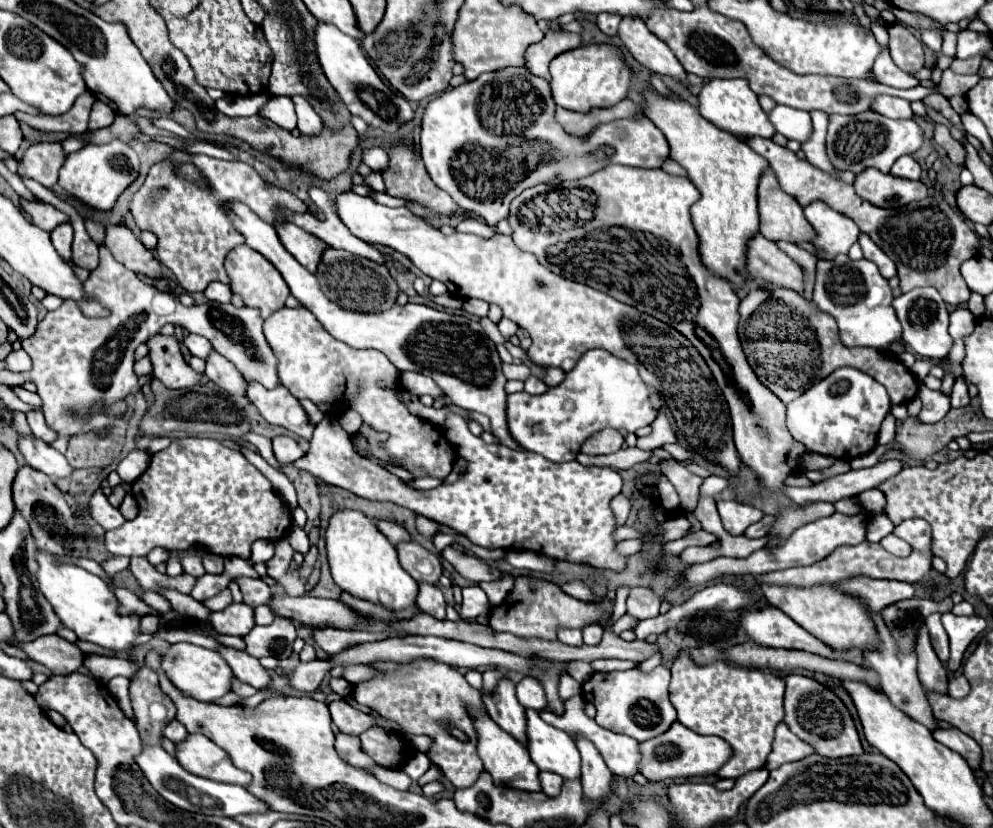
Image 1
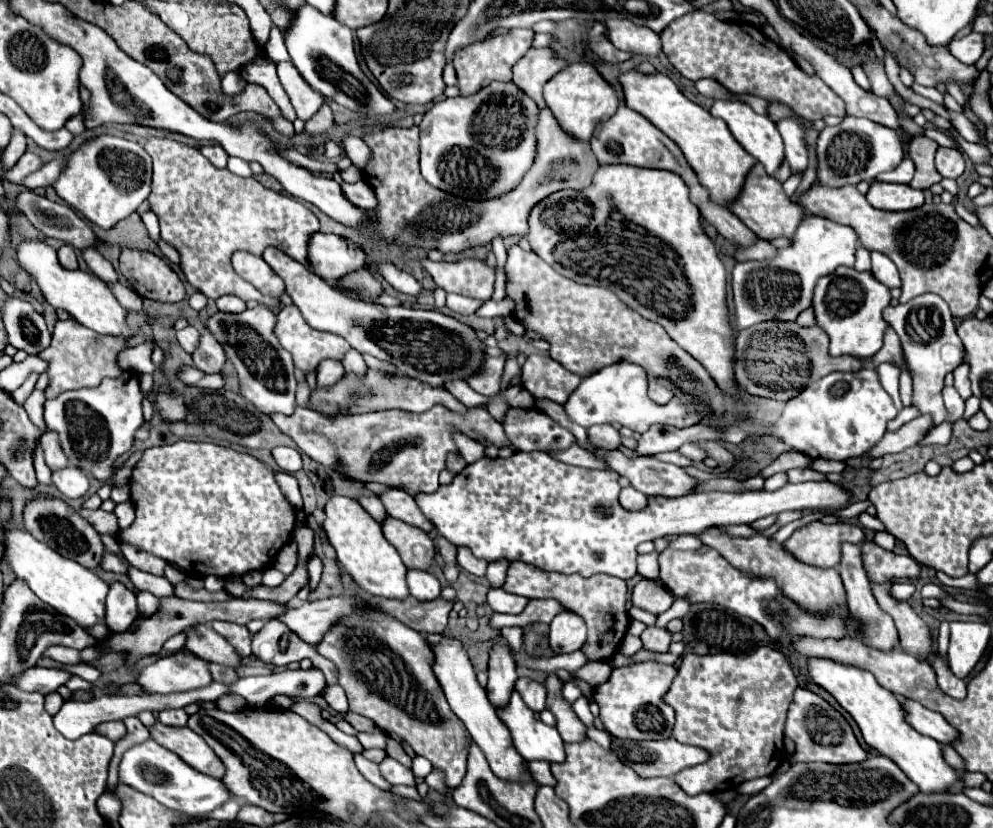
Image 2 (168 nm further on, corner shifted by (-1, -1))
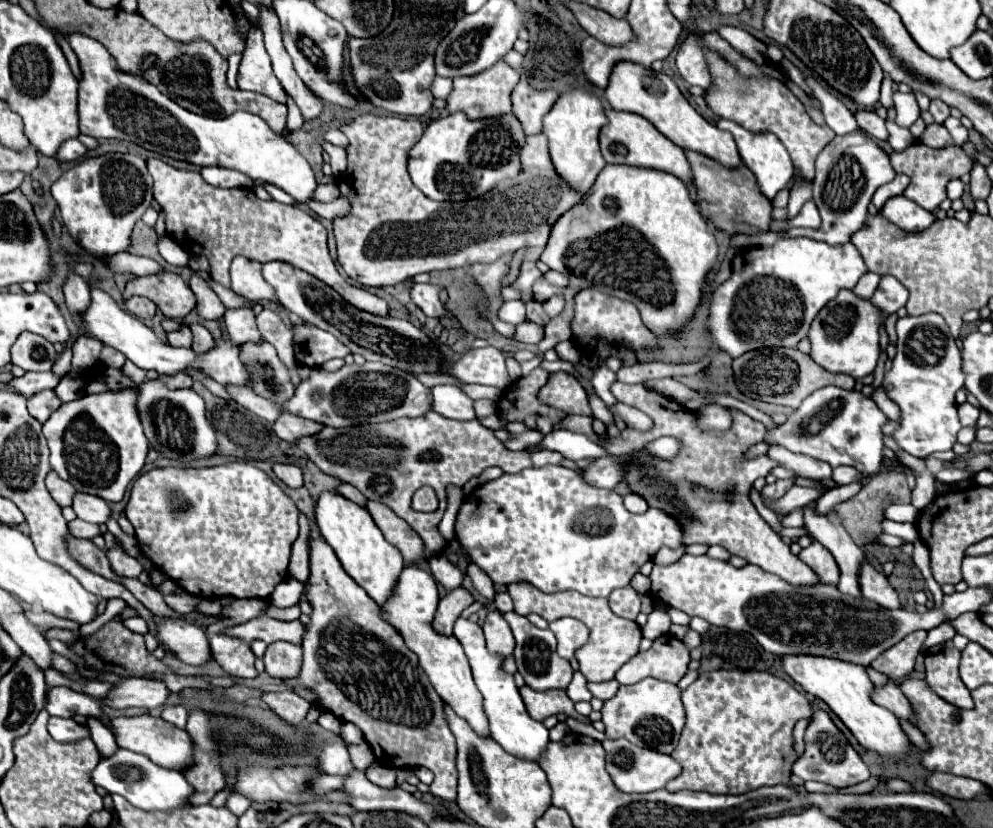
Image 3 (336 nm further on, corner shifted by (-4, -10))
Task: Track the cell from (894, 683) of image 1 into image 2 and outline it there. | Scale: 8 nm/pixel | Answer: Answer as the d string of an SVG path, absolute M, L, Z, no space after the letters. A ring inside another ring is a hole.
M843 543L841 553L843 555L841 555L841 565L839 565L839 575L843 579L843 587L845 587L845 593L847 593L849 611L863 623L863 631L859 635L861 641L869 647L875 647L875 649L881 649L881 651L891 651L899 643L899 635L897 635L897 629L893 625L893 619L885 611L881 611L881 607L877 605L877 601L873 597L867 573L861 565L861 545Z

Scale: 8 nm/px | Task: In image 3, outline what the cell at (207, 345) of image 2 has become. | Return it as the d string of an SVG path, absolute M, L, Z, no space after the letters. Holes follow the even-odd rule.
M192 324L190 326L192 334L194 334L194 342L192 342L192 350L196 354L206 354L214 348L214 338L212 334L202 326L202 324Z

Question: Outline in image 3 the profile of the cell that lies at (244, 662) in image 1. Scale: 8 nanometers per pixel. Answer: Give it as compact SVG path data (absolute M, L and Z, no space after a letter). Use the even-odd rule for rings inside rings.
M156 618L158 624L158 636L160 640L172 650L176 652L176 656L192 666L200 666L206 664L208 660L212 660L212 648L208 642L206 632L190 622L184 620L160 620Z

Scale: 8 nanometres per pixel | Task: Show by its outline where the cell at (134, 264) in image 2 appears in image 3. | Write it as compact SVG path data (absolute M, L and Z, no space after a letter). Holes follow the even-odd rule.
M166 270L132 278L124 290L124 298L128 296L146 296L166 318L176 320L182 320L196 306L196 298L190 286L178 274Z

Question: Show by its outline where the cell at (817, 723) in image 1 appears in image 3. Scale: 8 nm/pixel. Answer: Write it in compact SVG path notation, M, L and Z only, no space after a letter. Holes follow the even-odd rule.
M818 708L810 716L804 742L806 742L806 752L792 766L792 774L800 776L802 780L818 780L836 788L848 788L870 778L868 766L862 762L858 752L850 746L850 742L844 738L844 734L836 728L836 724L824 710Z

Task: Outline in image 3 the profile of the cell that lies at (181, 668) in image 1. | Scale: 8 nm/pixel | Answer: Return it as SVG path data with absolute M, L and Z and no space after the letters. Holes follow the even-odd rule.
M126 678L124 682L114 684L114 694L104 698L104 704L112 708L144 708L144 710L154 710L166 704L166 698L172 692L168 686L160 680L154 678Z

